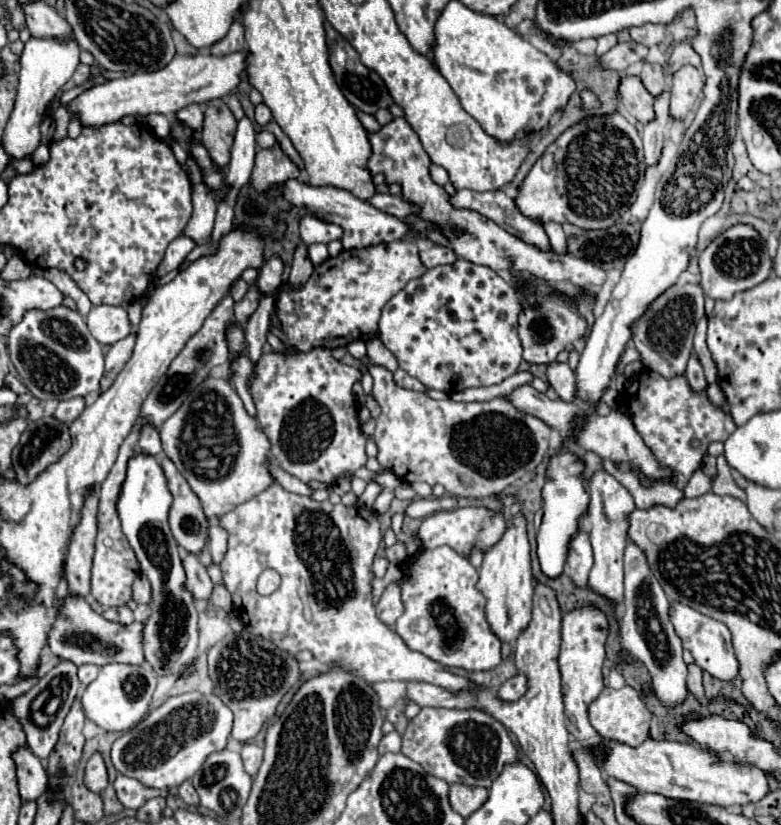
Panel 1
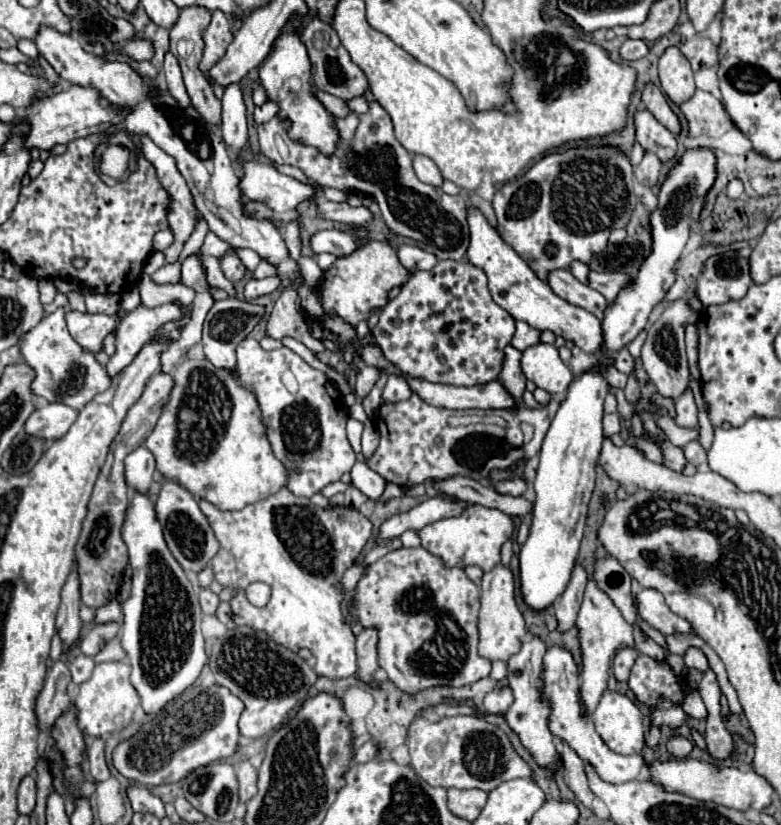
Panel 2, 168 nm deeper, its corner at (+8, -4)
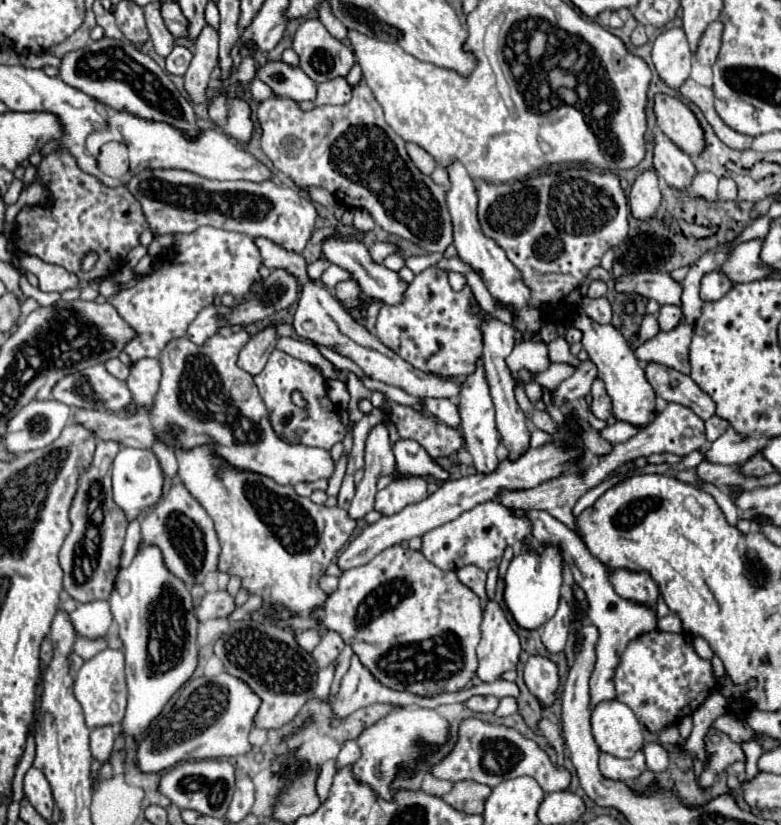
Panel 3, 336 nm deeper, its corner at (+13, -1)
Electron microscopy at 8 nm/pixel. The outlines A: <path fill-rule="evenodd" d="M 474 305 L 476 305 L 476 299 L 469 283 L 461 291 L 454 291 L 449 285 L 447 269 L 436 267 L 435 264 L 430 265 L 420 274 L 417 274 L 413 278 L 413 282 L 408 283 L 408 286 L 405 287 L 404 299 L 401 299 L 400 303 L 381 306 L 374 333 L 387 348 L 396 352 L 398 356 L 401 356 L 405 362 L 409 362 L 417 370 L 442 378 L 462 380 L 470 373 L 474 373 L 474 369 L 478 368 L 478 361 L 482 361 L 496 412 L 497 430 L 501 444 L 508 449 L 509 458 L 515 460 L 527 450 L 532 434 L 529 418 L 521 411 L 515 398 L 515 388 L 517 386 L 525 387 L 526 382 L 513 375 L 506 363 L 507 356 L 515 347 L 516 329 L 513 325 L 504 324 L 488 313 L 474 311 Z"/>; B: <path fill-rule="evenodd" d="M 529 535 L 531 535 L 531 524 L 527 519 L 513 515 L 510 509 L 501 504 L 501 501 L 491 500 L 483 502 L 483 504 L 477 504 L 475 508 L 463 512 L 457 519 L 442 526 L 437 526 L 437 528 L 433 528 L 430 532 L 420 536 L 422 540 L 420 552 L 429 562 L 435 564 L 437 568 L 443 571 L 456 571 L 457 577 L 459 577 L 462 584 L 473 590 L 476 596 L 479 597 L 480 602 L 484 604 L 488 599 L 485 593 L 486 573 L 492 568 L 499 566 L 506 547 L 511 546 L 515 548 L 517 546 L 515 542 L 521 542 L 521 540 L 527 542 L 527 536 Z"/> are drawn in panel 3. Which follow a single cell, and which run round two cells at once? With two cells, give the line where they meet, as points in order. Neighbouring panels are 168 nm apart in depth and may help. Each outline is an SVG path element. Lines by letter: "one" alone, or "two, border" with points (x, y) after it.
A: two, border (491, 316), (480, 327), (482, 360)
B: two, border (456, 571), (467, 564), (474, 564), (486, 572)

